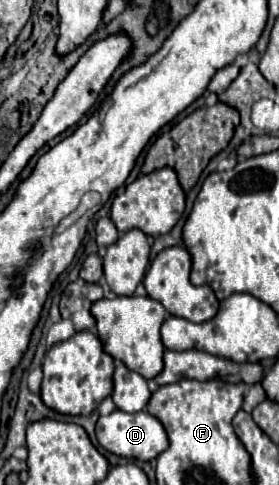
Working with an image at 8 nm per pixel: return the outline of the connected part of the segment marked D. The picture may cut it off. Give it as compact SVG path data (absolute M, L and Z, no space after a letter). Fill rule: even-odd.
M114 410L108 416L100 416L96 422L96 440L104 450L108 450L116 456L142 460L142 462L156 458L160 452L164 452L168 448L168 436L166 436L164 426L160 424L158 418L154 418L146 410L134 412L134 414Z

